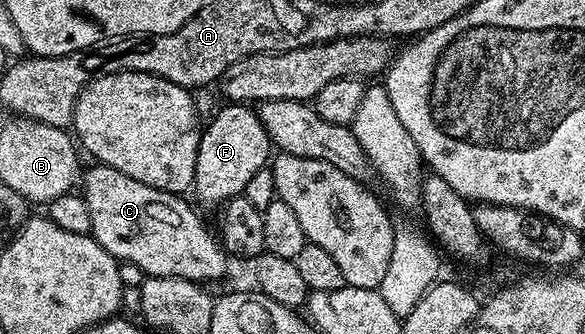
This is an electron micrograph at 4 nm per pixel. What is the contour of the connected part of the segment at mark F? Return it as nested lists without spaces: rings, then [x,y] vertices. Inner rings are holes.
[[[230,102],[222,106],[224,108],[208,124],[206,121],[199,137],[193,185],[194,195],[199,195],[200,202],[214,206],[222,206],[235,196],[243,195],[253,174],[268,167],[273,156],[271,139],[265,126],[261,126],[261,118],[254,107]]]

